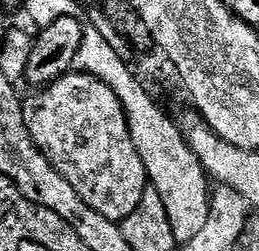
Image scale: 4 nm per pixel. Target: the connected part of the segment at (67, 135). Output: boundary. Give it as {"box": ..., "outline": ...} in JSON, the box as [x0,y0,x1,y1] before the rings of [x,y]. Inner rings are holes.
{"box":[23,73,150,224],"outline":[[[69,73],[60,78],[56,83],[51,83],[48,87],[32,93],[29,99],[27,96],[23,100],[23,104],[26,129],[30,129],[30,137],[34,141],[34,145],[38,145],[41,153],[52,162],[52,168],[58,173],[62,173],[62,177],[66,177],[66,181],[70,181],[70,185],[74,185],[74,193],[78,193],[78,197],[82,197],[82,201],[86,201],[86,205],[90,205],[90,209],[98,209],[98,213],[102,213],[102,217],[121,224],[141,204],[144,190],[150,184],[146,167],[139,157],[138,149],[134,147],[134,141],[131,140],[130,129],[127,127],[126,113],[123,111],[118,97],[115,96],[114,90],[92,75]]]}

